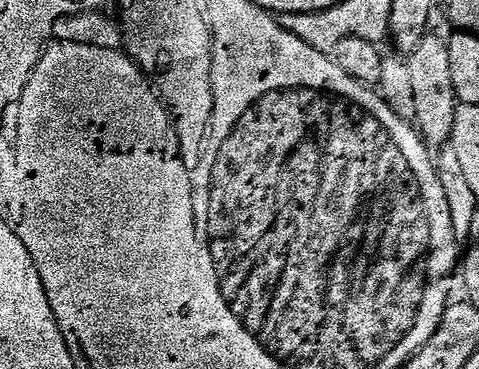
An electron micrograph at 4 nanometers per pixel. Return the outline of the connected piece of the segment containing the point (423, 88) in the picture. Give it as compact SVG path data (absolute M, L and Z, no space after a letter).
M427 34L419 45L406 57L409 66L409 79L413 85L413 106L415 107L414 123L417 131L428 145L446 145L453 134L455 125L455 87L452 71L449 70L448 41L439 36Z

